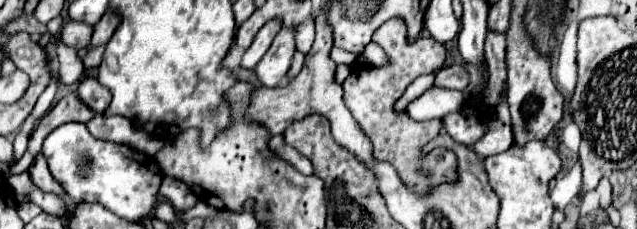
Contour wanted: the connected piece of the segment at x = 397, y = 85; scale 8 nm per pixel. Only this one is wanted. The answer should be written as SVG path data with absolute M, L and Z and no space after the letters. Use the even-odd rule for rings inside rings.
M392 18L384 26L380 26L374 34L374 42L378 42L384 48L388 64L382 68L370 68L356 62L350 70L350 76L342 84L344 102L354 104L352 116L358 122L360 130L370 138L374 146L374 158L392 164L403 183L418 195L431 192L438 184L454 182L458 178L458 166L456 166L456 154L452 154L452 150L437 148L427 154L426 158L418 158L418 150L422 148L422 144L426 144L428 138L434 138L440 132L440 122L416 122L406 112L394 110L396 100L404 94L404 90L412 80L416 80L422 74L434 74L444 66L446 46L430 36L424 38L420 36L408 42L404 34L404 22L400 18Z

